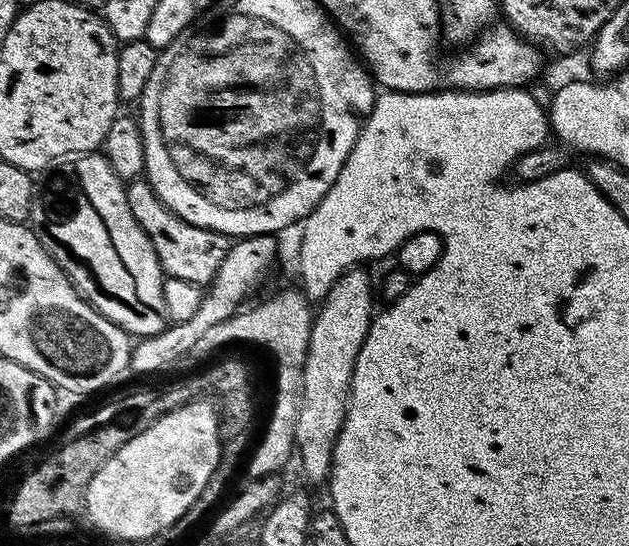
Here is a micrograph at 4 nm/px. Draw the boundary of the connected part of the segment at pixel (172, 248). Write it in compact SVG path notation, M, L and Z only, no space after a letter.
M136 179L126 182L129 211L133 211L133 219L145 231L153 251L157 251L157 259L161 263L164 274L173 279L181 279L190 285L206 287L217 275L221 263L225 263L225 255L231 250L232 242L224 233L198 229L185 219L181 219L154 191L146 179Z

